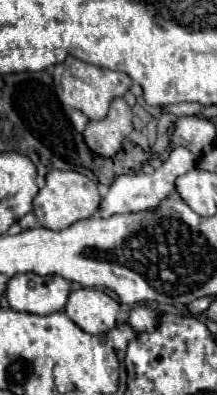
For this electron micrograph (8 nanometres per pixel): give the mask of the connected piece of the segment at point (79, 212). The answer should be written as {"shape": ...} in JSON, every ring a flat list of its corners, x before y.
{"shape":[[51,170,47,174,45,186,39,190,39,194,33,200,33,212,41,226,49,230,63,230,69,224,91,218,99,208,99,190,93,180,79,172,65,172,65,170]]}

